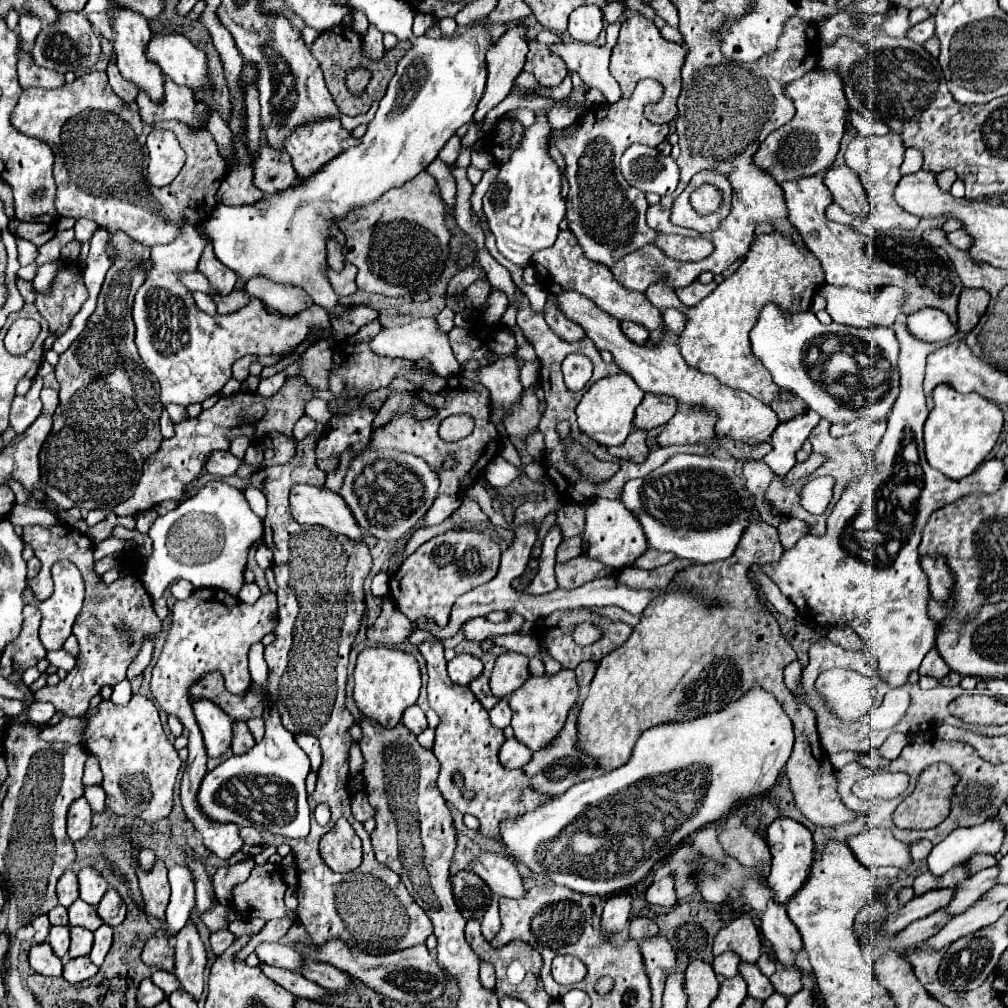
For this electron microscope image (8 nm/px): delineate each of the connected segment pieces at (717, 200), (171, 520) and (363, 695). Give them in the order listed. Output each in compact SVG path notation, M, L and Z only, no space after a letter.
M703 185L691 195L693 207L699 213L713 213L721 205L721 193L713 185Z
M211 481L189 499L189 513L175 509L157 517L147 535L153 541L153 555L145 565L141 581L151 599L159 599L163 591L179 579L187 579L195 589L221 589L237 597L245 583L243 573L249 547L263 537L263 521L249 509L239 489L223 481Z
M367 647L359 653L355 665L355 689L353 699L363 715L375 719L383 727L395 727L401 721L401 715L411 707L421 689L421 675L413 655L389 649L389 647Z

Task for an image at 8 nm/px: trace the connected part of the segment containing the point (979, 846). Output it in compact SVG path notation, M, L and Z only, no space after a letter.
M997 817L997 821L985 821L981 825L955 829L945 841L933 847L927 857L929 871L933 875L943 875L951 867L971 859L977 853L997 853L1005 837L1005 823Z

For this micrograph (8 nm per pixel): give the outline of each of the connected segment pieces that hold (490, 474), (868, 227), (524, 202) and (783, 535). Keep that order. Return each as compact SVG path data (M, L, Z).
M495 455L489 465L485 467L485 479L493 485L493 487L505 487L509 485L515 477L519 477L519 468L511 465L509 461L505 461L501 455Z
M891 131L891 133L887 133L883 137L877 137L877 139L867 139L867 137L857 135L849 143L849 147L845 151L845 163L847 163L847 167L851 167L861 177L863 189L865 189L865 193L869 197L869 203L871 203L871 211L863 219L857 219L853 223L853 229L859 235L871 237L877 231L887 231L887 229L895 229L895 227L915 229L919 225L921 219L913 217L911 213L905 213L905 209L901 209L893 199L897 181L903 177L901 171L899 171L899 167L903 163L903 157L905 157L905 147L901 145L901 133Z
M535 111L535 125L525 129L521 145L509 161L499 167L495 183L491 183L483 197L483 211L495 233L499 252L519 267L525 267L535 251L547 249L555 243L559 223L566 214L566 202L561 197L561 171L549 155L549 133L547 111Z
M781 519L781 523L777 525L779 531L779 541L783 545L783 549L791 549L803 535L807 535L807 525L801 519Z

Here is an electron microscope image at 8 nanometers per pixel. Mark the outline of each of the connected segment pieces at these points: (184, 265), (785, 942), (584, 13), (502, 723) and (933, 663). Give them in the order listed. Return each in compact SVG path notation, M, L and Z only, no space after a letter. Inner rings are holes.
M183 223L179 235L171 243L151 249L155 267L135 295L135 343L143 363L161 385L163 405L177 403L187 407L191 403L203 403L223 389L231 379L231 365L243 355L275 355L287 351L293 355L313 327L329 329L331 325L325 309L317 305L295 317L277 317L269 315L261 307L261 301L251 299L245 307L229 315L203 313L197 309L191 291L177 279L177 273L195 271L205 245L207 239L197 227Z
M769 899L767 911L761 915L761 933L775 959L783 967L795 967L795 959L803 947L803 941L783 905Z
M597 5L579 7L569 17L569 29L567 31L575 41L593 43L599 37L601 29L603 29L603 15L601 15L601 9Z
M507 699L499 701L499 703L489 711L489 715L491 715L491 723L493 723L495 727L505 729L505 727L511 723L511 709L509 709Z
M937 649L929 651L919 667L919 675L929 675L929 677L935 677L935 679L943 679L947 673L949 673L949 665L943 661L943 657L939 655Z

